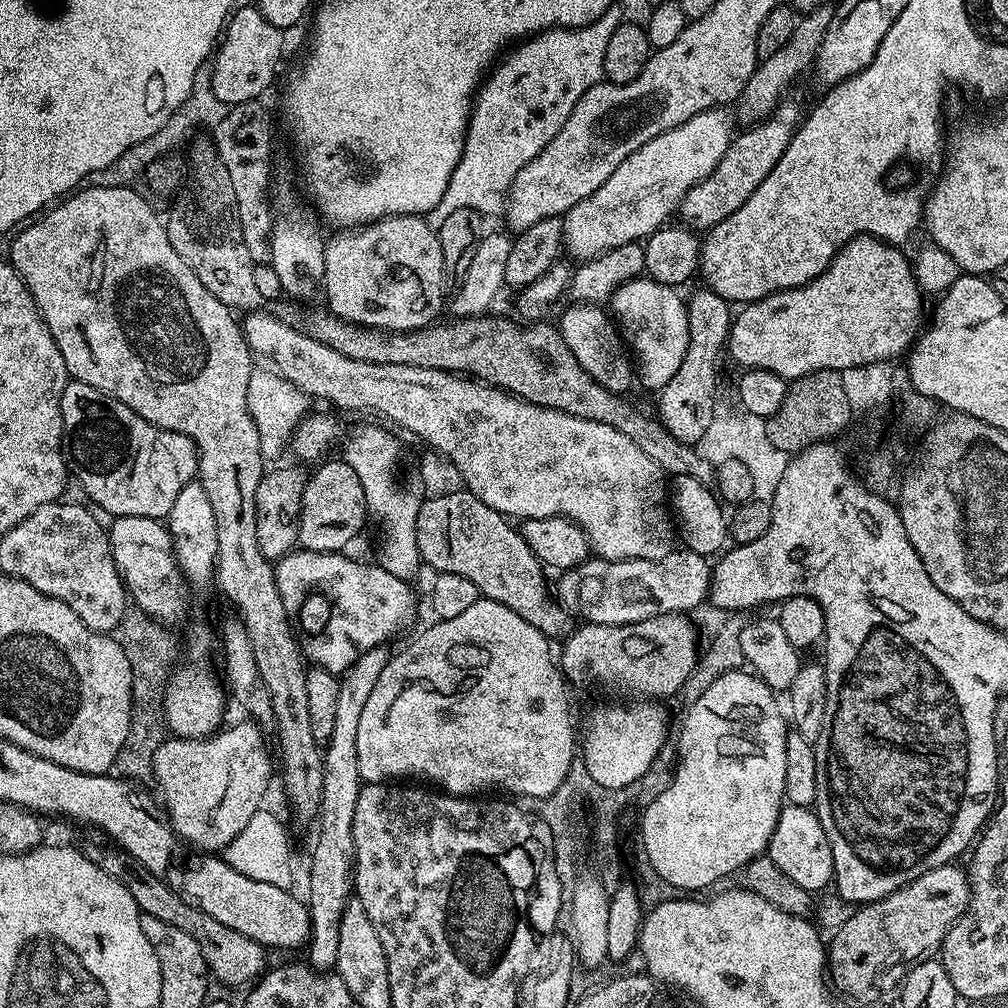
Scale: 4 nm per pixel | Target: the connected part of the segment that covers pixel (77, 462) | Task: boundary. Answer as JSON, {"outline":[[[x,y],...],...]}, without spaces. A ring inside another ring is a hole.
{"outline":[[[69,379],[60,409],[68,471],[101,513],[109,512],[112,518],[141,516],[163,521],[182,486],[197,479],[196,443],[190,437],[146,422],[130,406],[94,390],[94,386]]]}

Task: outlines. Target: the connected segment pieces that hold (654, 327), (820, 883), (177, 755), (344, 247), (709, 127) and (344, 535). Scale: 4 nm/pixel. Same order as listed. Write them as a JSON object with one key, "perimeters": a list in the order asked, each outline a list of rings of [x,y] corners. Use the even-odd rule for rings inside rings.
{"perimeters":[[[[647,278],[627,280],[616,288],[610,301],[610,312],[634,357],[638,380],[648,388],[659,390],[678,374],[688,345],[688,306],[671,284],[659,284]]],[[[793,804],[781,807],[780,817],[774,826],[774,834],[768,843],[766,855],[775,862],[778,870],[782,870],[782,874],[786,874],[786,878],[794,878],[794,882],[798,882],[798,886],[802,886],[808,892],[819,893],[833,883],[830,842],[826,838],[826,830],[822,830],[822,822],[812,808]]],[[[244,718],[241,724],[227,728],[203,738],[166,738],[158,746],[158,750],[154,750],[154,784],[155,787],[160,787],[160,792],[164,795],[162,804],[172,829],[183,843],[185,840],[186,843],[193,844],[196,850],[204,854],[219,853],[230,842],[234,842],[238,834],[242,834],[246,822],[250,822],[250,818],[254,818],[256,811],[265,803],[264,791],[272,780],[272,768],[274,772],[274,760],[273,757],[272,760],[268,757],[268,748],[264,745],[265,733],[259,724]]],[[[385,216],[382,220],[374,220],[371,224],[340,230],[335,233],[337,236],[328,236],[324,246],[324,274],[322,277],[322,296],[328,299],[326,308],[333,315],[349,324],[361,324],[365,328],[380,328],[384,332],[413,332],[415,328],[427,328],[429,324],[437,319],[440,307],[445,307],[446,296],[440,291],[446,285],[444,274],[444,263],[442,262],[442,246],[437,229],[429,224],[424,216]]],[[[724,106],[707,108],[705,112],[694,114],[694,118],[690,118],[685,124],[679,124],[650,138],[650,142],[634,150],[634,154],[630,154],[626,162],[619,164],[614,174],[610,174],[610,178],[606,178],[606,182],[602,182],[602,186],[594,190],[594,194],[590,194],[582,202],[574,205],[570,211],[564,213],[562,217],[563,251],[569,252],[576,262],[593,260],[612,248],[643,242],[652,233],[657,232],[669,219],[667,216],[671,212],[673,215],[679,209],[685,194],[711,174],[714,166],[722,162],[726,150],[732,145],[734,131],[732,132],[732,116],[728,111],[729,109]]],[[[342,458],[327,460],[316,473],[308,476],[302,498],[298,544],[310,552],[344,552],[347,544],[363,530],[368,516],[366,494],[353,467]]]]}

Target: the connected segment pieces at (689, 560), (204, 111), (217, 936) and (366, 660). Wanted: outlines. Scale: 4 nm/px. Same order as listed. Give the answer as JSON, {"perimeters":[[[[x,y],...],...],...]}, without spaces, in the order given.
{"perimeters":[[[[673,550],[666,558],[657,560],[602,560],[589,558],[578,568],[559,573],[560,581],[554,584],[554,596],[569,613],[580,612],[580,620],[590,624],[633,624],[667,612],[691,613],[700,603],[709,599],[708,587],[712,584],[712,564],[702,553]]],[[[206,59],[194,74],[194,85],[191,86],[190,94],[182,106],[172,112],[170,118],[163,124],[162,129],[157,134],[152,134],[143,142],[135,143],[129,150],[124,150],[110,164],[102,170],[91,171],[84,179],[85,188],[125,188],[133,185],[139,175],[140,177],[147,171],[148,167],[156,160],[163,159],[172,148],[176,147],[183,140],[188,130],[194,125],[200,124],[206,128],[213,128],[221,122],[228,114],[231,105],[228,105],[214,93],[213,90],[213,64],[211,59]]],[[[96,844],[87,845],[83,851],[86,858],[90,858],[90,862],[101,864],[106,870],[106,874],[118,878],[118,882],[122,882],[122,886],[126,886],[126,890],[130,890],[134,902],[143,915],[158,918],[170,926],[178,926],[178,930],[190,934],[190,938],[194,938],[194,942],[198,942],[198,950],[202,950],[202,958],[206,958],[206,966],[215,983],[217,980],[220,984],[240,988],[243,984],[251,985],[264,975],[266,949],[264,945],[254,942],[254,938],[246,938],[246,934],[238,934],[238,930],[234,930],[230,926],[222,926],[222,922],[218,922],[218,918],[210,918],[210,914],[206,914],[191,900],[177,892],[167,879],[156,876],[150,870],[141,868],[139,864],[133,862],[127,852],[111,850],[112,852],[104,853]]],[[[387,647],[372,648],[360,657],[339,677],[338,703],[334,718],[334,734],[323,745],[324,773],[320,791],[320,811],[316,828],[316,845],[312,848],[312,861],[308,864],[308,892],[306,903],[312,930],[306,945],[307,963],[316,970],[332,970],[338,958],[338,922],[342,910],[354,892],[354,806],[362,787],[358,770],[358,721],[374,685],[390,659]]]]}

